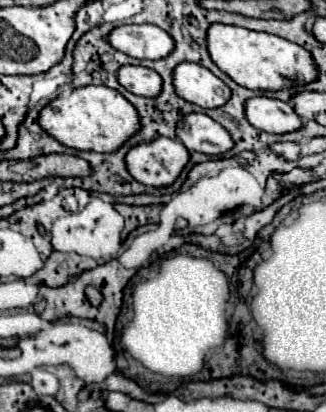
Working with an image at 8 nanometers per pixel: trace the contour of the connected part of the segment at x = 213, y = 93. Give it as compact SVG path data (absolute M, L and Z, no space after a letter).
M189 61L179 63L173 69L173 87L181 99L203 109L223 107L231 97L231 89L219 77L215 77L203 65Z

